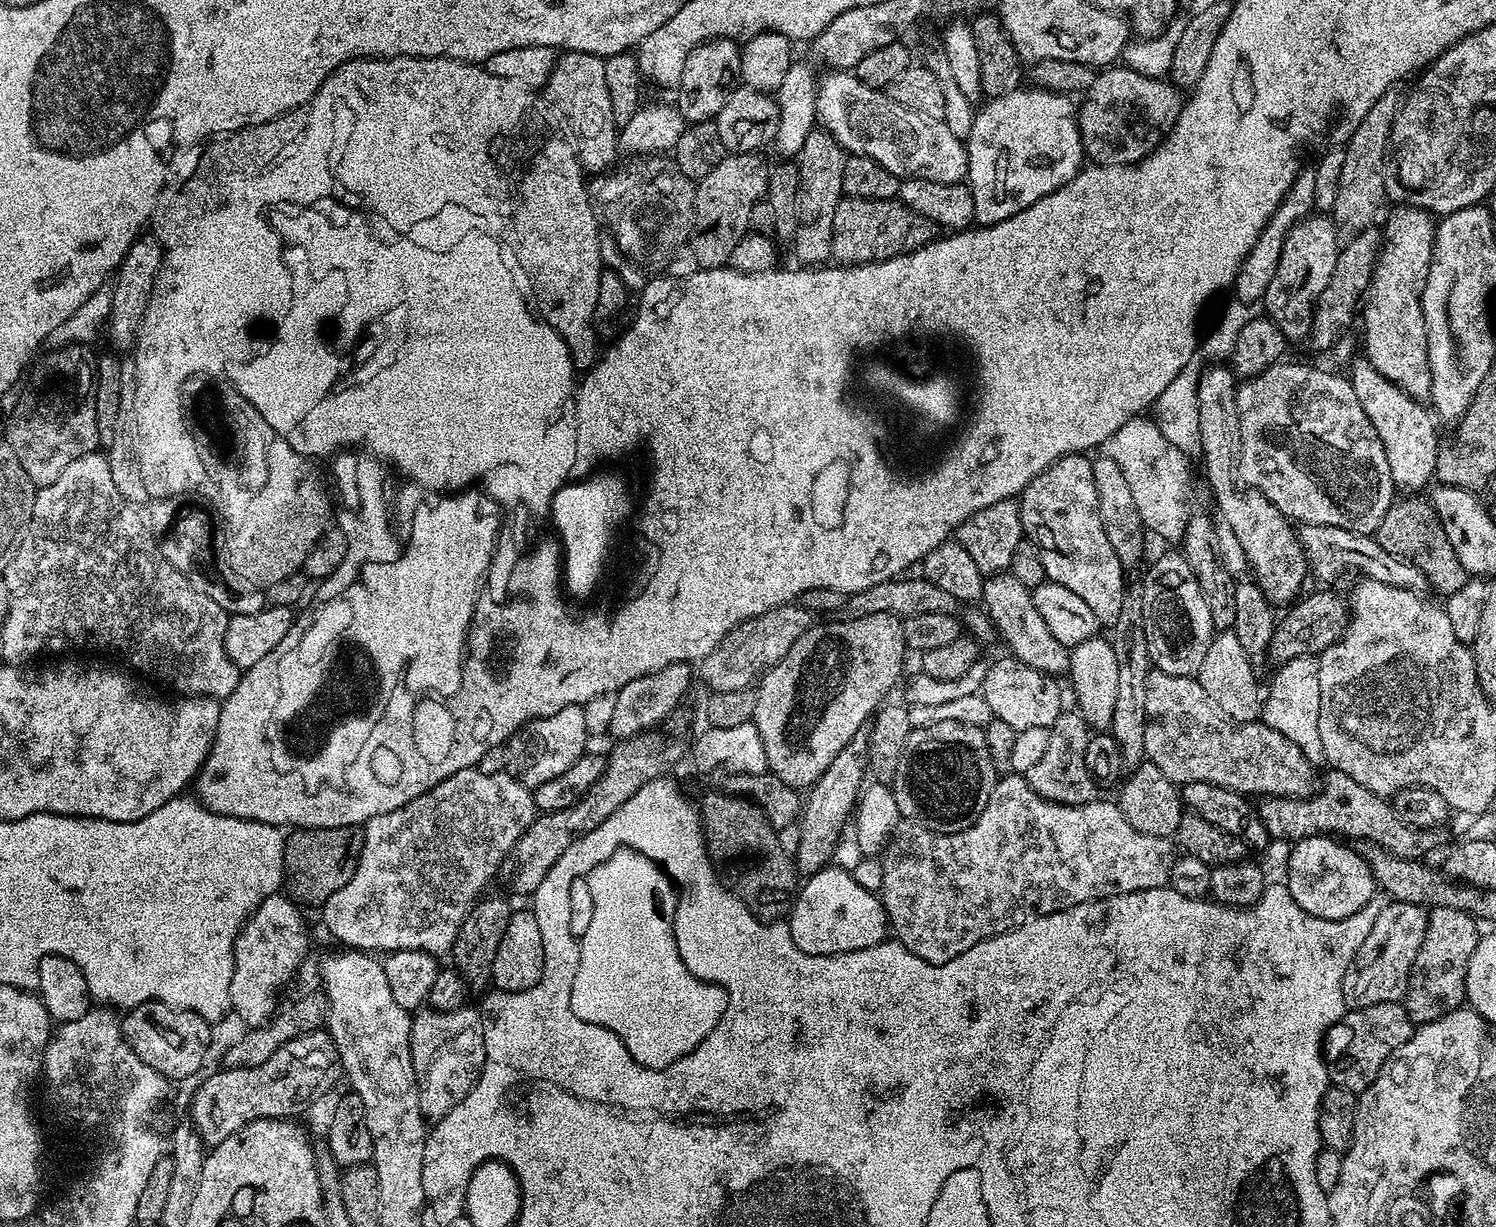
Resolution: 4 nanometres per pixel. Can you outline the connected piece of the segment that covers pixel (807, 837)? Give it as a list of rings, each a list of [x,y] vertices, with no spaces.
[[[860,731],[842,746],[838,758],[826,766],[822,778],[812,785],[802,804],[802,815],[798,821],[800,841],[794,848],[794,863],[801,873],[811,874],[829,867],[836,854],[836,844],[839,842],[845,825],[853,819],[856,802],[866,783],[868,766],[868,732]]]

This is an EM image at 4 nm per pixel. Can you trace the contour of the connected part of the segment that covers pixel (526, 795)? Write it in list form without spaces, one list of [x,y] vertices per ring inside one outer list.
[[[473,766],[471,768],[459,768],[457,772],[450,774],[450,778],[446,778],[442,782],[438,782],[438,786],[426,790],[426,794],[418,794],[418,798],[406,802],[406,806],[398,806],[398,810],[391,810],[390,813],[379,814],[378,817],[370,818],[362,825],[364,834],[362,854],[358,858],[358,866],[354,870],[350,882],[346,882],[346,886],[342,886],[342,890],[330,894],[330,898],[322,906],[324,924],[328,927],[329,934],[334,939],[341,940],[344,943],[341,945],[369,954],[426,951],[430,955],[440,958],[443,957],[443,952],[444,955],[451,953],[452,943],[458,934],[460,924],[464,921],[468,909],[472,907],[477,897],[485,891],[483,888],[487,886],[488,879],[492,875],[496,876],[501,871],[502,863],[509,858],[515,844],[522,838],[523,832],[534,822],[537,815],[532,789],[526,787],[522,782],[518,782],[512,777],[511,772],[505,770],[498,774],[482,774],[479,766]]]

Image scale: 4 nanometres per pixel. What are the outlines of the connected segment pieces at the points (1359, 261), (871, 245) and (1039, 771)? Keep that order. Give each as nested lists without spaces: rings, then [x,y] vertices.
[[[1374,228],[1361,229],[1353,236],[1356,237],[1341,247],[1328,286],[1314,305],[1308,344],[1316,350],[1329,351],[1335,345],[1341,335],[1340,330],[1351,320],[1355,308],[1357,311],[1375,268],[1380,245],[1379,231],[1377,229],[1374,231]]]
[[[841,199],[838,210],[834,210],[832,227],[832,260],[840,266],[868,264],[872,260],[889,260],[903,252],[913,252],[933,239],[934,226],[922,214],[914,214],[905,204],[895,200],[850,200]]]
[[[1061,711],[1059,718],[1048,729],[1049,742],[1043,757],[1026,774],[1029,786],[1042,798],[1055,804],[1088,804],[1097,799],[1098,785],[1086,766],[1084,751],[1090,737],[1088,723],[1079,711]]]

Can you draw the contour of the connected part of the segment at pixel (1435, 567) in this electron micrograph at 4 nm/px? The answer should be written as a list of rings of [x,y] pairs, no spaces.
[[[1408,494],[1397,499],[1390,510],[1386,510],[1386,518],[1382,518],[1374,535],[1382,550],[1390,550],[1390,554],[1398,554],[1398,558],[1418,566],[1418,570],[1426,574],[1429,585],[1441,592],[1441,597],[1446,598],[1454,594],[1454,590],[1462,590],[1462,586],[1466,586],[1470,578],[1469,569],[1466,564],[1464,568],[1465,561],[1455,553],[1455,547],[1450,546],[1450,538],[1446,538],[1446,530],[1442,530],[1438,514],[1423,495]]]

